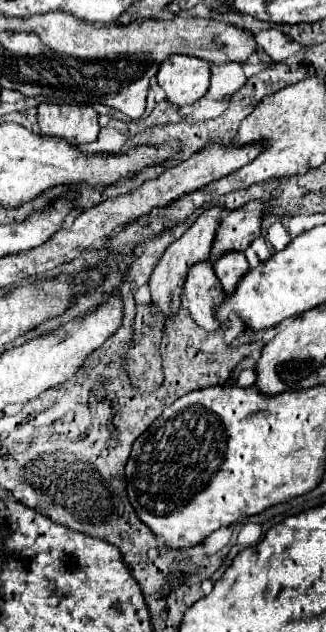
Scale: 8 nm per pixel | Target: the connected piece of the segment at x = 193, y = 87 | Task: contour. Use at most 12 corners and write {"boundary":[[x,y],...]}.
{"boundary":[[169,56],[157,72],[167,100],[195,104],[209,88],[209,62]]}

